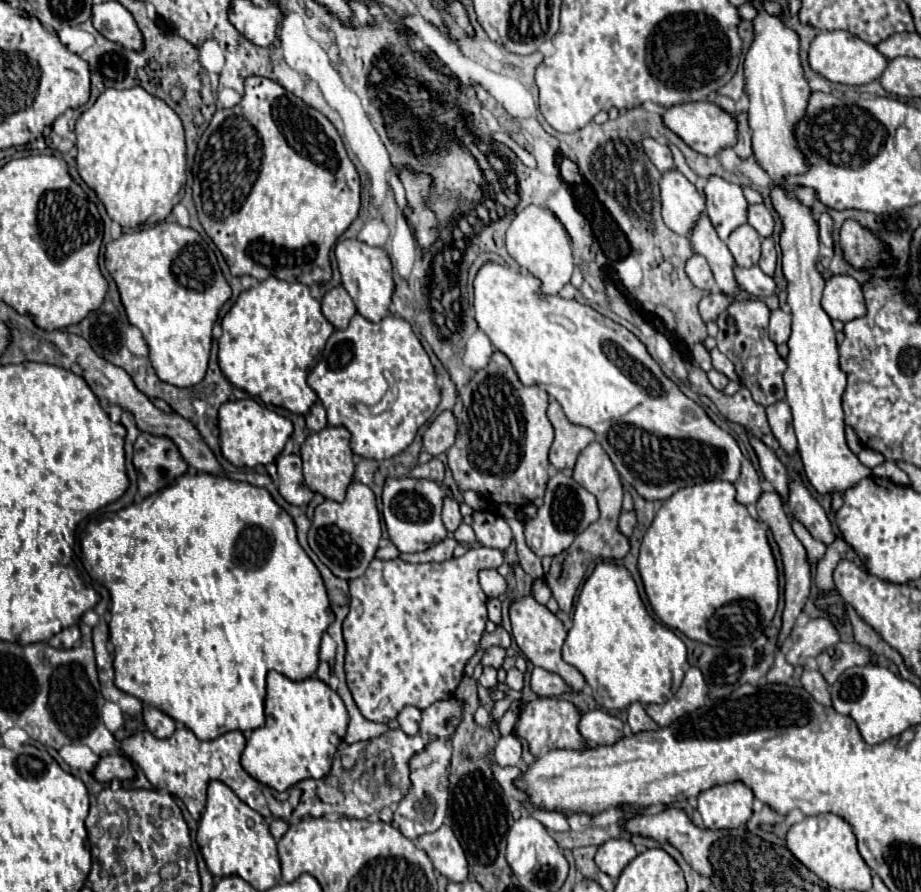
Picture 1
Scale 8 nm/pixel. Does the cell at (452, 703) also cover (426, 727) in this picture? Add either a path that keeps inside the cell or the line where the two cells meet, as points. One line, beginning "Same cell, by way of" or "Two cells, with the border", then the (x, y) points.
Same cell, by way of (435, 719)

